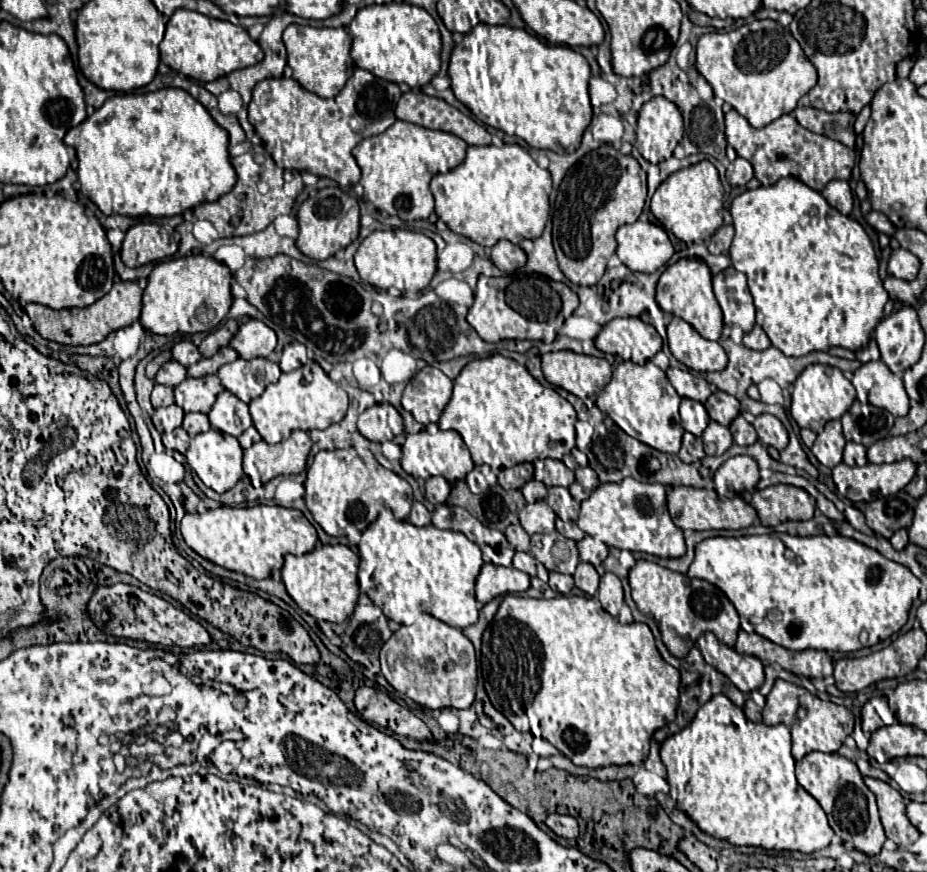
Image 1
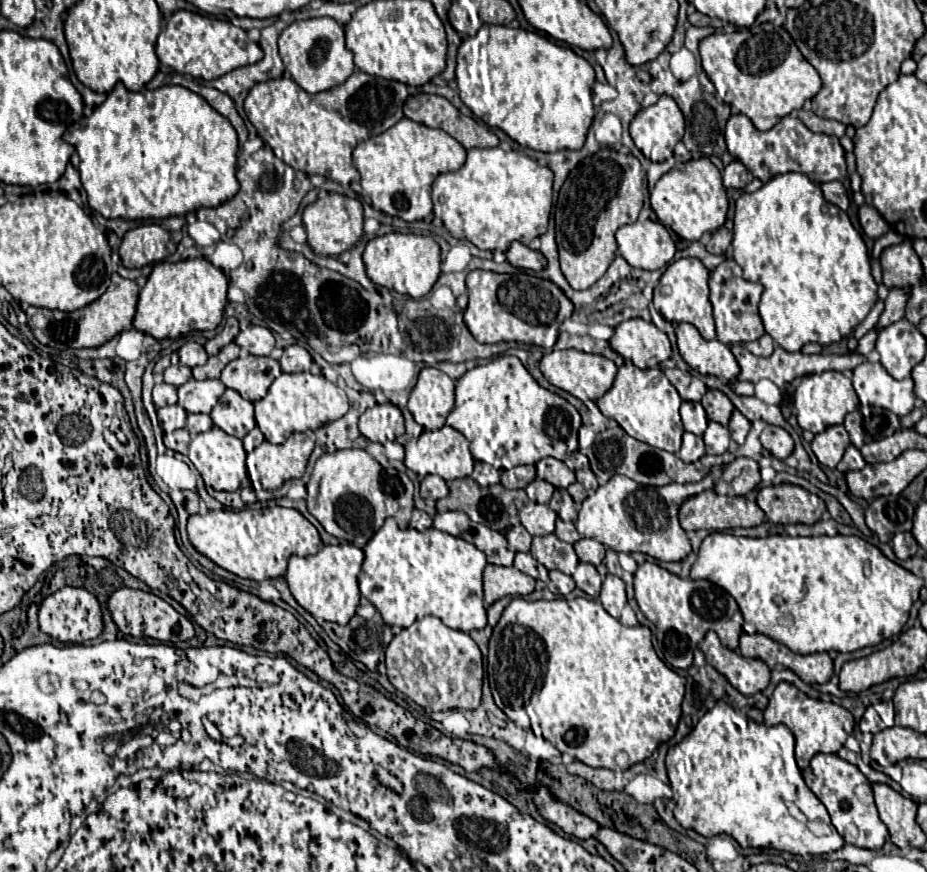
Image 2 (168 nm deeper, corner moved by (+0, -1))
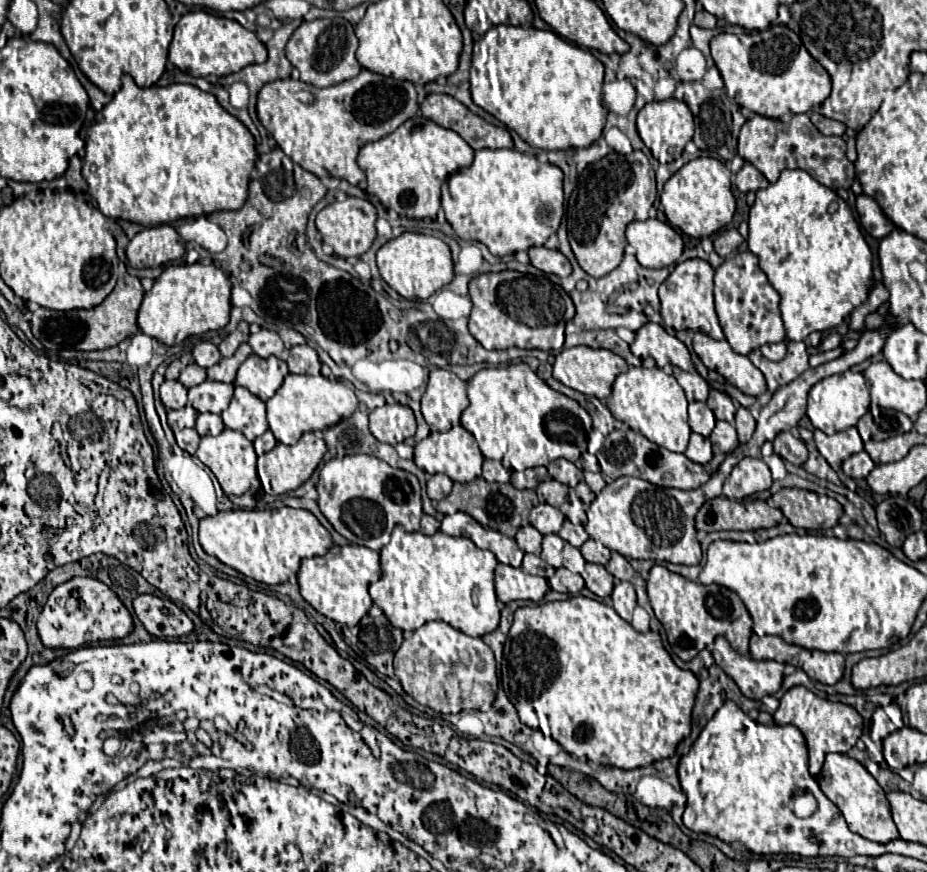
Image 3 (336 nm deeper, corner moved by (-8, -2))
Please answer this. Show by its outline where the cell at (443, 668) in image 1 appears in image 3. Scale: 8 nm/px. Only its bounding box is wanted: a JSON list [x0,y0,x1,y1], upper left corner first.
[394,621,498,713]

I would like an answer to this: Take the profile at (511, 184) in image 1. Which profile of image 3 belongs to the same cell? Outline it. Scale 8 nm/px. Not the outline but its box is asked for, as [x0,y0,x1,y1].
[442,149,564,257]

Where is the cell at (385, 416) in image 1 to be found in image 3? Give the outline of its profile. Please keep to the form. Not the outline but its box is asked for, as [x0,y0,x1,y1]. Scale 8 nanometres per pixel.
[370,403,416,445]

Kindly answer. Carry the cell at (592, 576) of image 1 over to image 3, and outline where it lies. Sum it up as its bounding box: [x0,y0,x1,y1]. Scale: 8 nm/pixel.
[582,563,612,599]

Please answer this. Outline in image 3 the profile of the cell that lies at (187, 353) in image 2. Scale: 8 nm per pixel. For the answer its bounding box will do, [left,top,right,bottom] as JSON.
[192,341,222,369]

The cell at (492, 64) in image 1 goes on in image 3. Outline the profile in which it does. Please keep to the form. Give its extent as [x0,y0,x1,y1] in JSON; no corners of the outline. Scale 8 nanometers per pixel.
[470,25,608,151]

